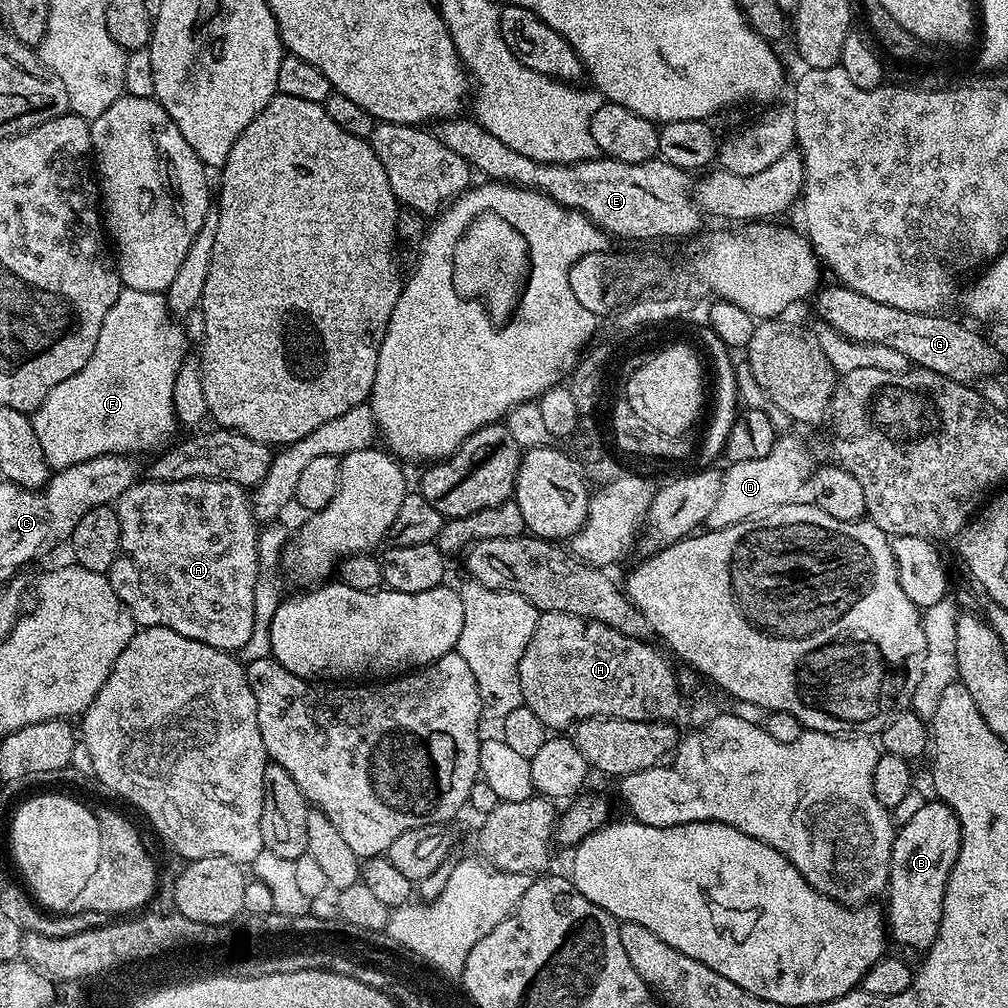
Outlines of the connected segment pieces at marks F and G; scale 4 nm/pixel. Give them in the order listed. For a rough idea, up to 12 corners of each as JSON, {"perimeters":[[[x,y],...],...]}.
{"perimeters":[[[120,291],[84,370],[31,413],[49,469],[178,428],[188,340]],[[843,286],[816,312],[857,344],[898,350],[959,384],[988,382],[1004,356],[945,314],[907,312]]]}

